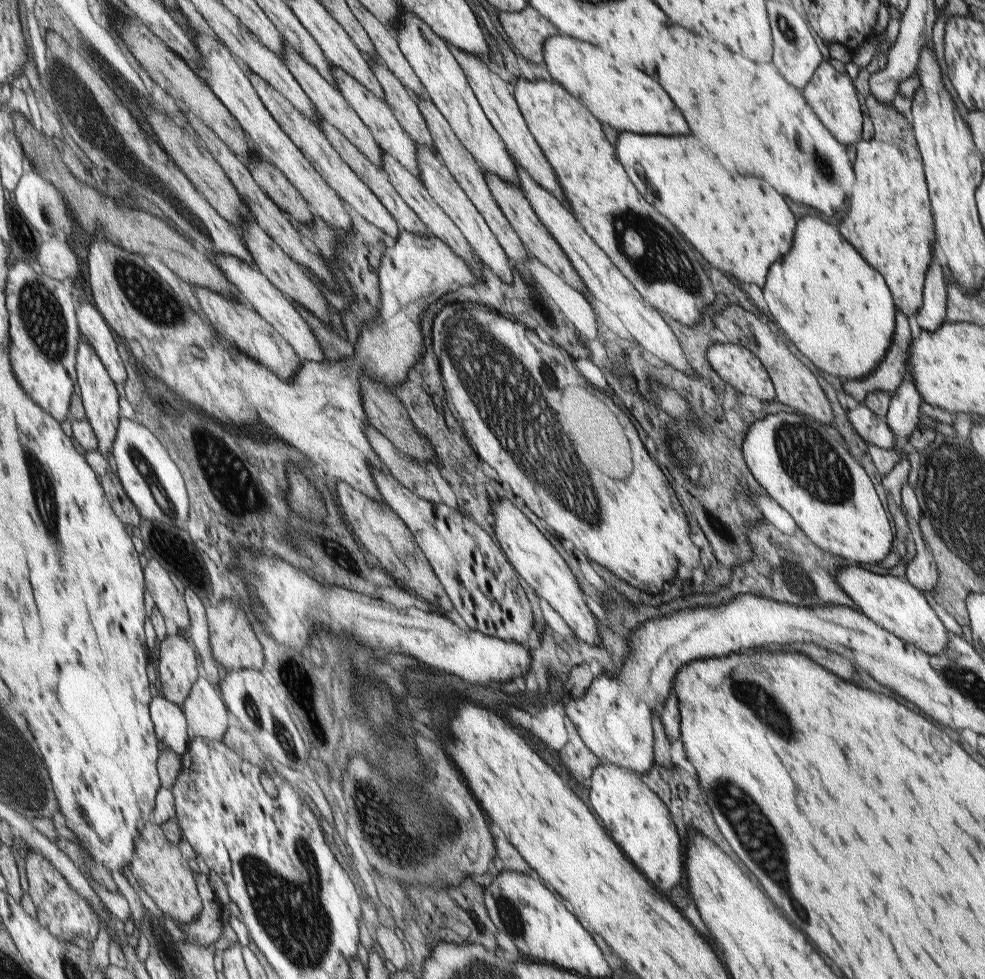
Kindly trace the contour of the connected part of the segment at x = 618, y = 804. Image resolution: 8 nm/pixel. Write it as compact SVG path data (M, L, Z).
M598 764L592 770L589 781L590 804L607 826L615 843L623 848L629 858L636 860L636 868L640 868L640 872L648 876L656 888L660 888L660 892L668 894L672 888L676 888L682 880L682 852L672 814L664 800L642 782L638 772L618 764Z

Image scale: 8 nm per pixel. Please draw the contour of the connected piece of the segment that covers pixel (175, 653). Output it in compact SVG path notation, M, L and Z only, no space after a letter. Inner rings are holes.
M179 631L160 644L158 651L162 692L183 709L203 674L198 651L192 648L188 637Z

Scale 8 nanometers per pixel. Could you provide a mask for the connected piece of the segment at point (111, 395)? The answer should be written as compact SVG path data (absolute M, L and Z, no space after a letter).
M82 332L80 350L78 350L79 386L84 398L88 419L94 426L99 439L99 449L106 454L110 460L114 460L115 444L119 440L119 430L122 420L122 408L120 408L120 392L116 381L111 375L110 369L104 365L102 358L98 356L96 348L88 342L86 334Z

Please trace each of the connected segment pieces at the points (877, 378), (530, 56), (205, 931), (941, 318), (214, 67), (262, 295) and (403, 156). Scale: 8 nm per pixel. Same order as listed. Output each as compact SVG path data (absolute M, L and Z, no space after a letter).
M897 310L893 341L880 365L866 378L844 381L842 391L848 398L863 403L866 392L894 394L908 374L909 348L914 338L913 324L909 322L907 316Z
M530 5L517 13L500 13L499 21L510 38L512 46L526 60L541 65L545 63L543 59L544 41L558 34L550 21L547 21Z
M194 872L196 884L202 896L205 907L200 918L193 923L180 924L187 936L191 936L196 944L203 947L214 947L214 944L224 936L224 907L218 899L216 890L211 887L209 877L202 872Z
M933 258L926 276L923 308L917 315L925 331L937 331L947 322L947 302L947 284L942 265L937 258Z
M196 31L197 37L192 36L192 38L196 40L202 58L198 66L198 73L209 82L222 102L226 103L226 106L235 113L235 117L244 125L246 132L256 144L258 155L264 154L268 160L277 164L286 176L290 177L300 192L303 192L304 196L307 197L316 215L320 215L328 224L338 230L353 231L354 222L352 222L350 212L346 210L346 204L342 202L344 201L343 197L327 181L327 177L314 168L314 164L306 158L306 154L300 150L299 145L284 132L284 128L278 124L278 120L272 114L271 109L266 108L266 103L262 102L260 94L256 92L255 84L242 70L238 60L234 58L233 50L219 38Z
M214 254L211 255L211 257L216 260L218 266L226 273L226 276L231 280L231 284L239 295L247 302L250 302L260 314L263 314L266 320L269 320L275 325L284 335L284 338L300 353L304 362L316 361L323 363L328 360L327 354L319 341L319 337L316 336L311 324L295 305L296 302L292 300L283 289L279 289L271 281L271 278L262 272L260 267L233 254Z
M334 65L333 70L335 71L338 88L347 97L349 103L360 113L360 116L364 116L364 124L368 124L367 127L372 128L372 132L376 132L376 140L380 140L379 147L384 148L384 153L391 154L392 158L398 160L410 174L419 178L417 144L402 128L398 119L392 114L390 107L384 100L372 94L357 78L354 78L352 74L346 72L342 67Z

